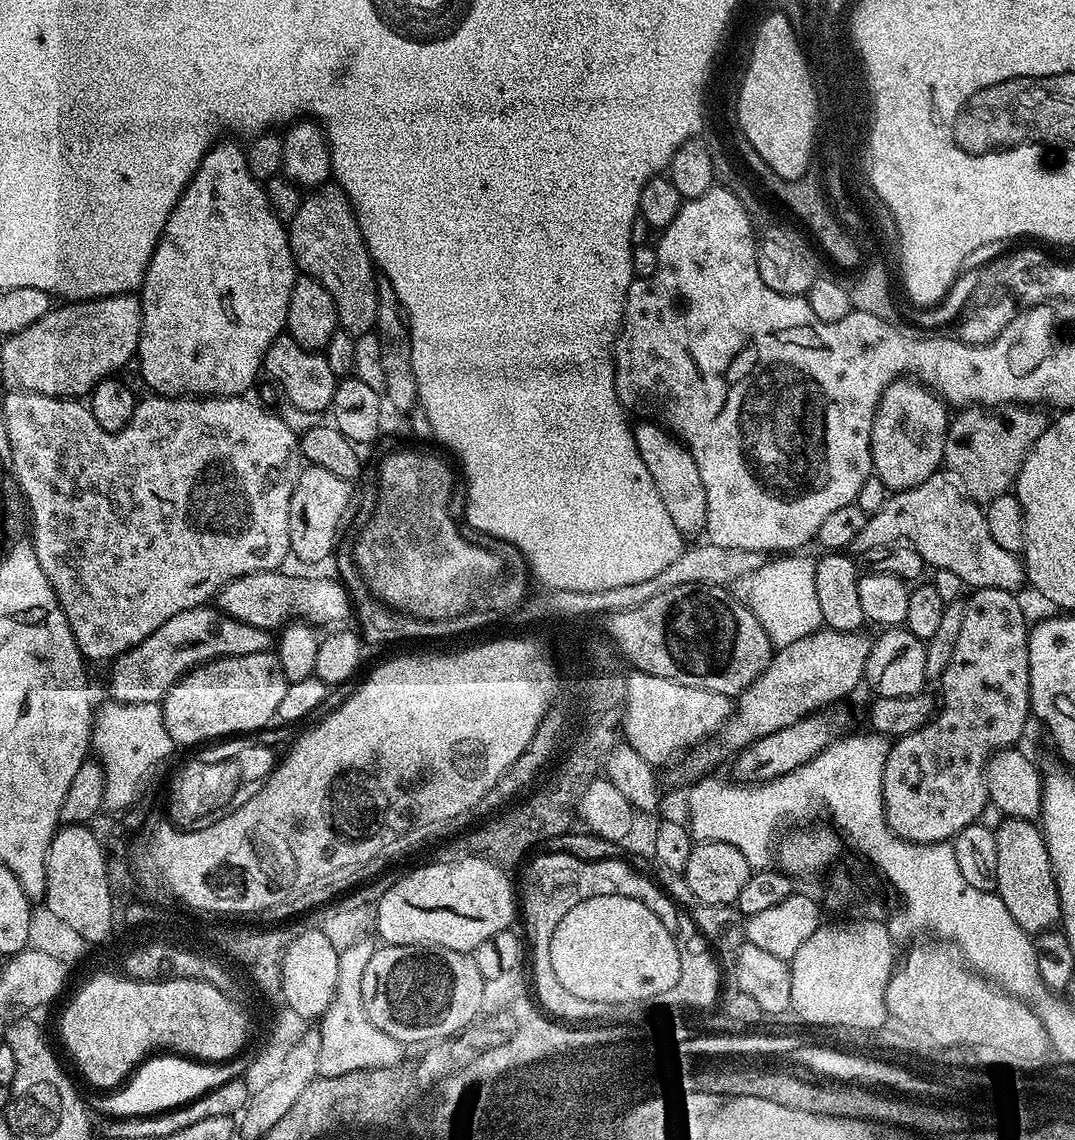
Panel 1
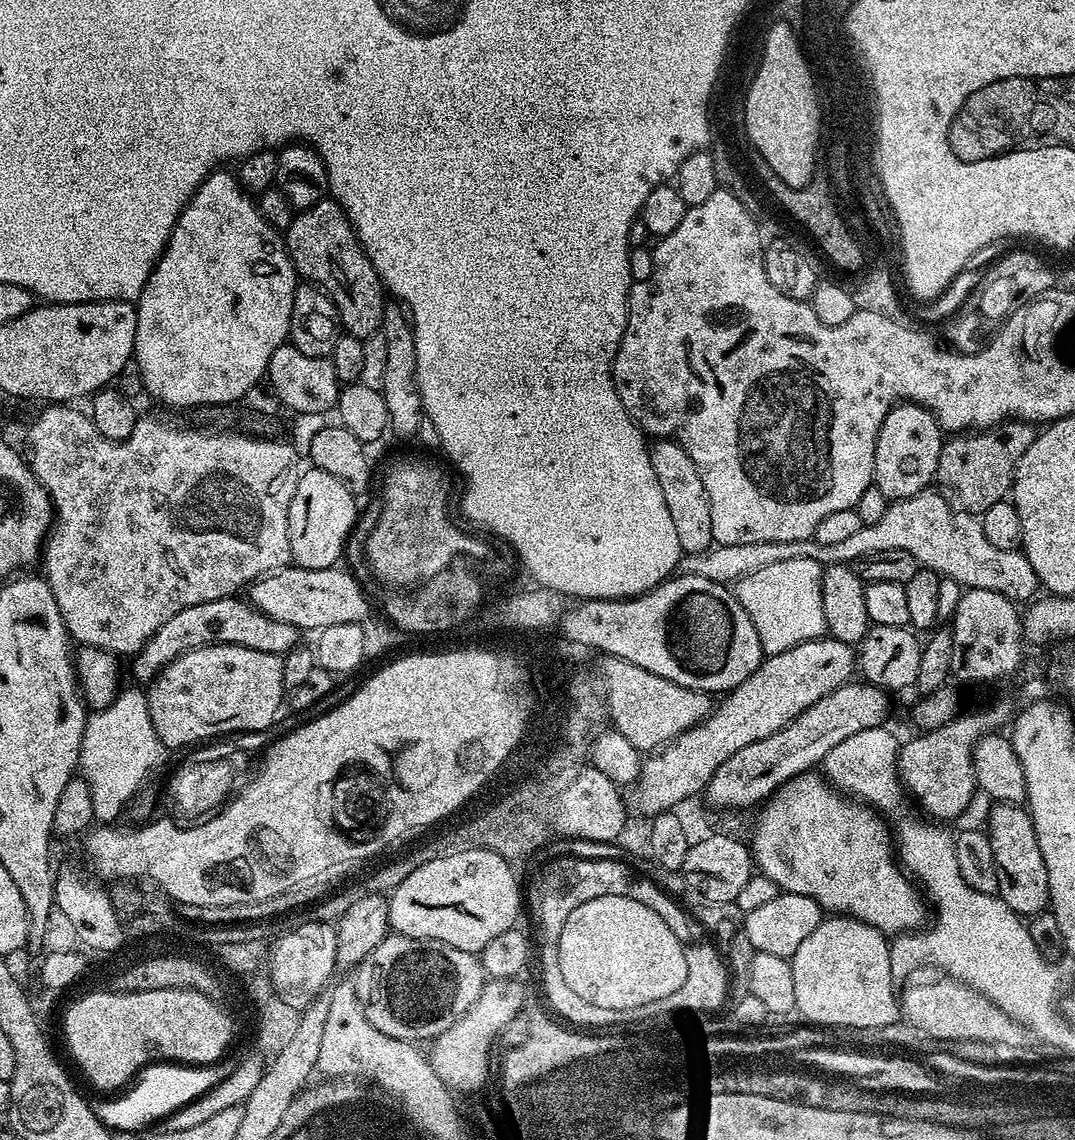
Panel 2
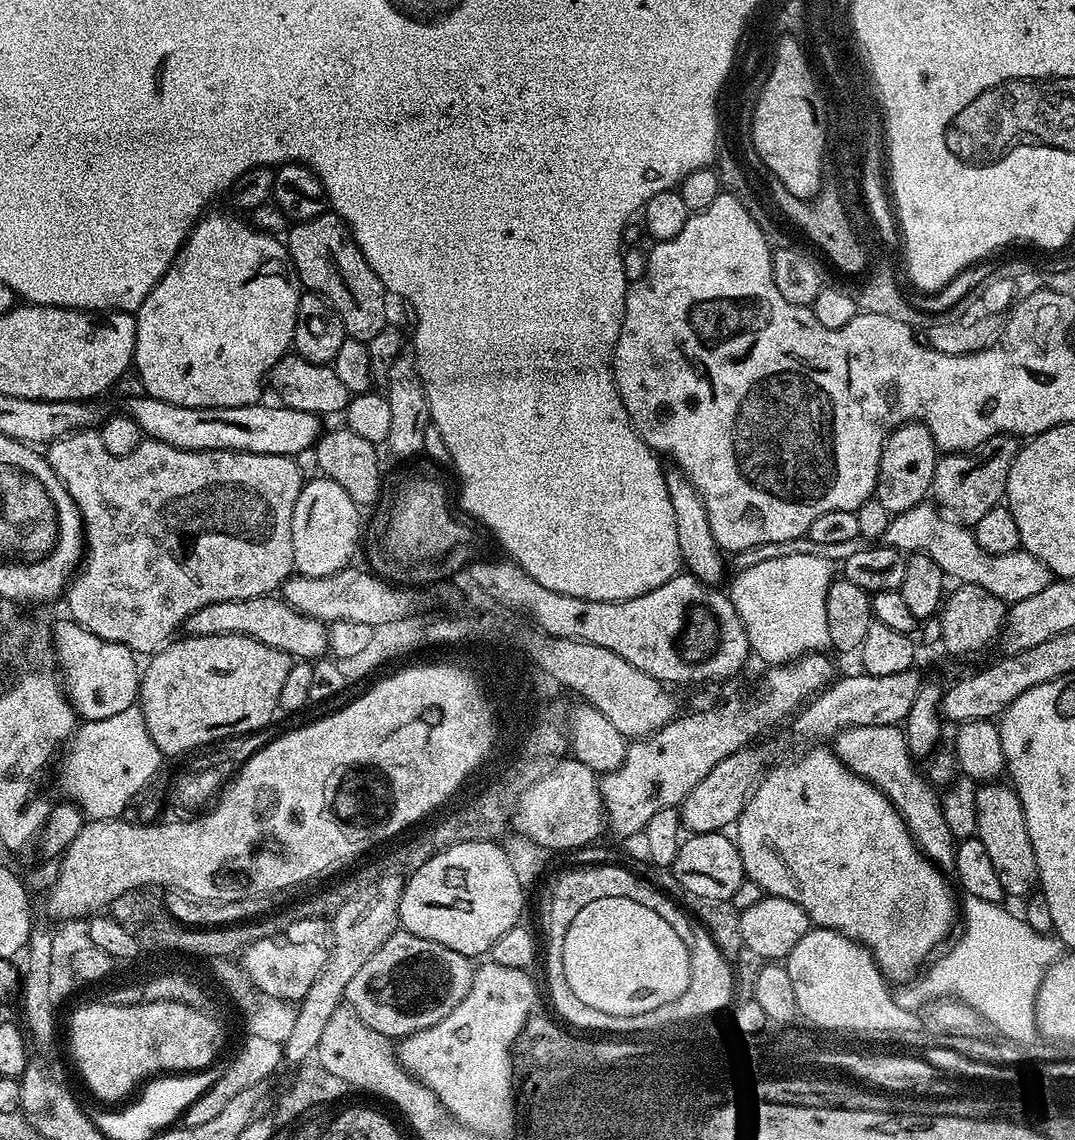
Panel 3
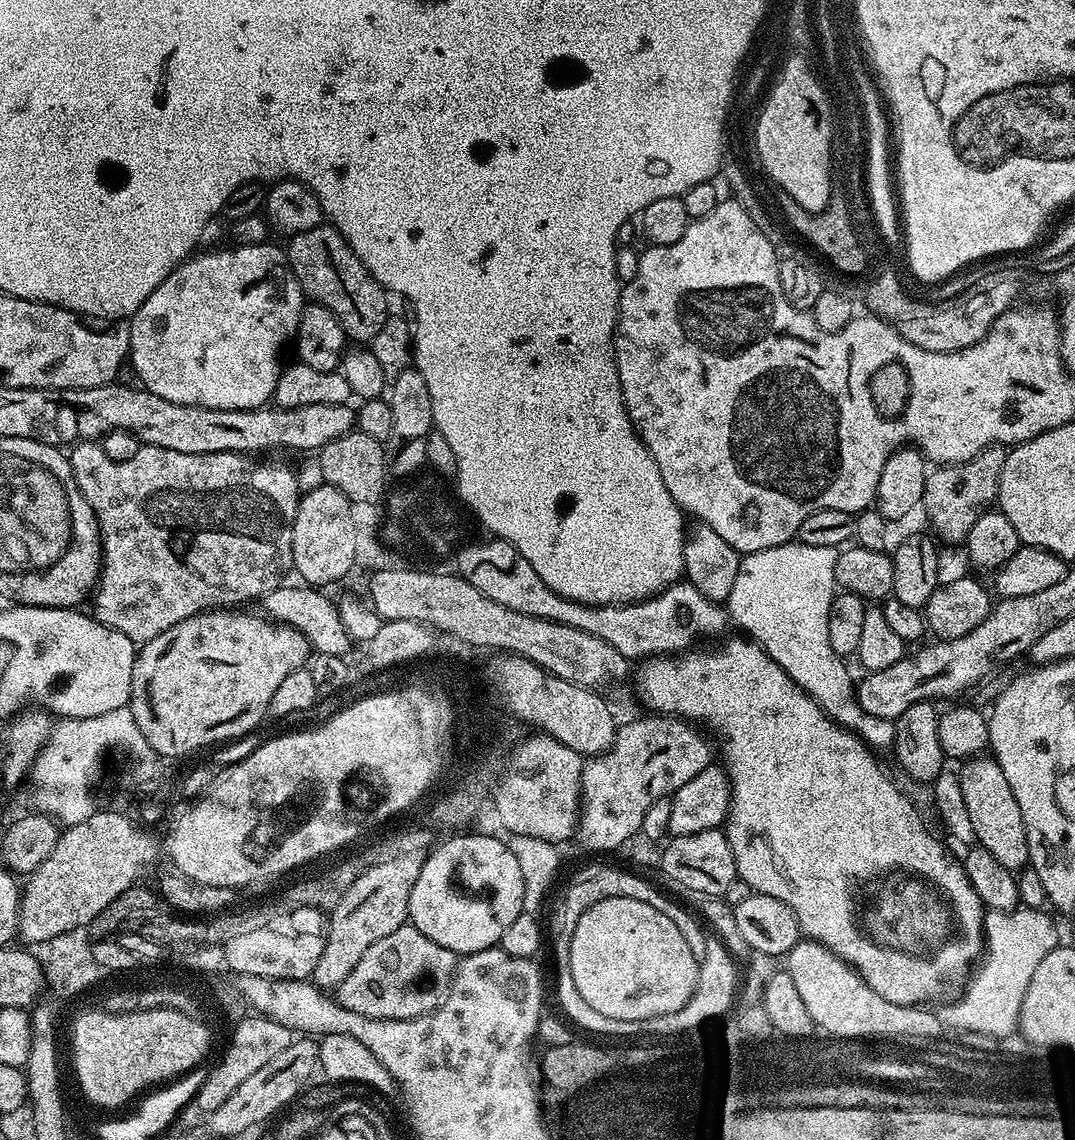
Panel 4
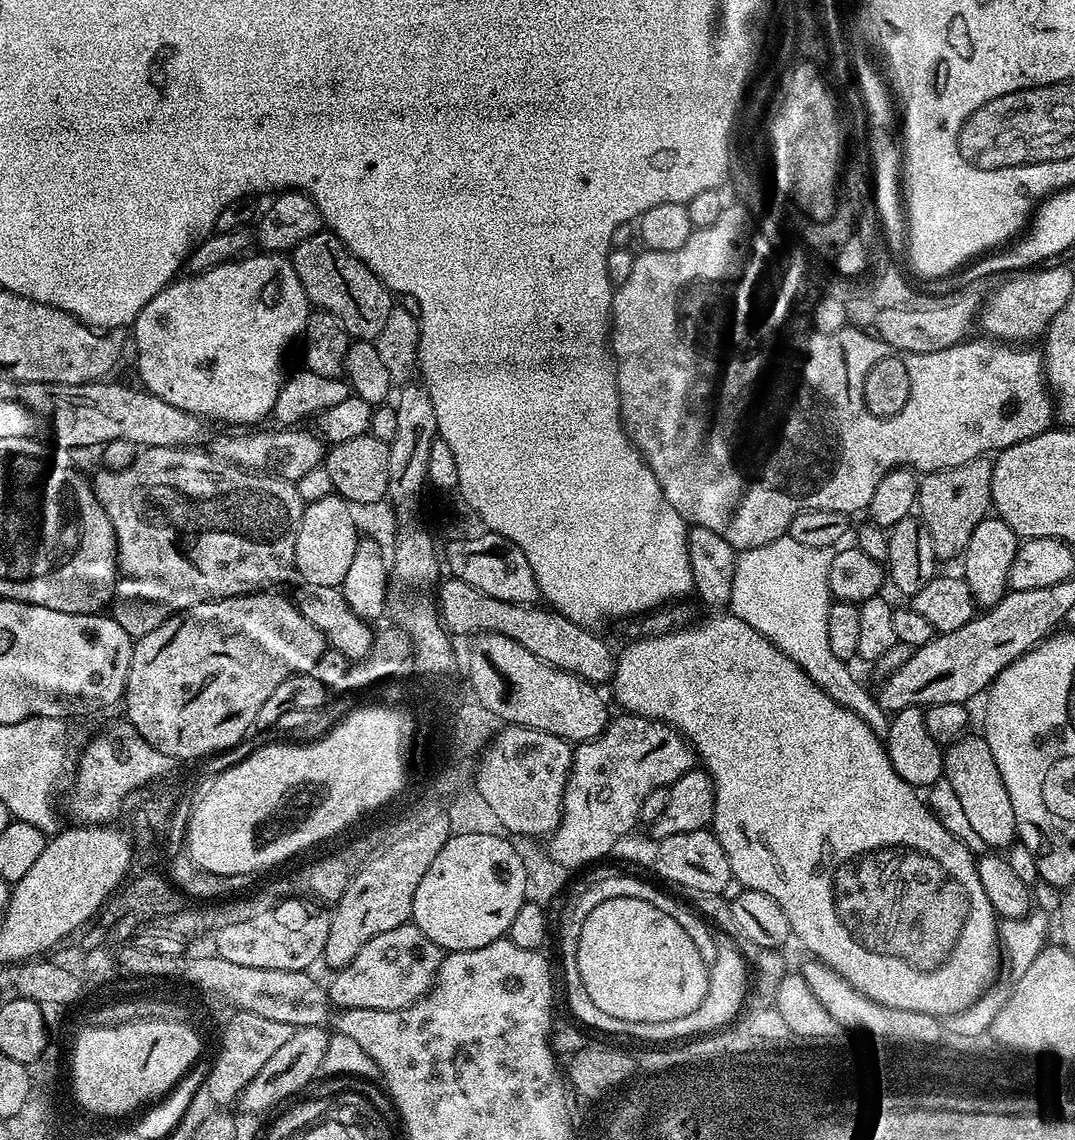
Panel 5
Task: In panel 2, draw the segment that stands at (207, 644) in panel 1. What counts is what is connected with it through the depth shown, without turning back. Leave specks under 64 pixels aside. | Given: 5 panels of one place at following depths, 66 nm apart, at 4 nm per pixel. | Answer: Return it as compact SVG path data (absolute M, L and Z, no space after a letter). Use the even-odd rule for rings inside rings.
M227 596L214 602L202 602L198 606L186 606L186 610L178 610L178 614L174 614L174 618L170 618L166 626L162 626L144 643L143 649L135 653L131 661L132 672L138 679L151 682L156 679L160 669L174 662L174 658L195 648L204 648L207 644L246 646L250 650L262 650L266 654L280 656L297 647L296 636L298 630L293 624L270 618L265 612L252 607L247 599Z

